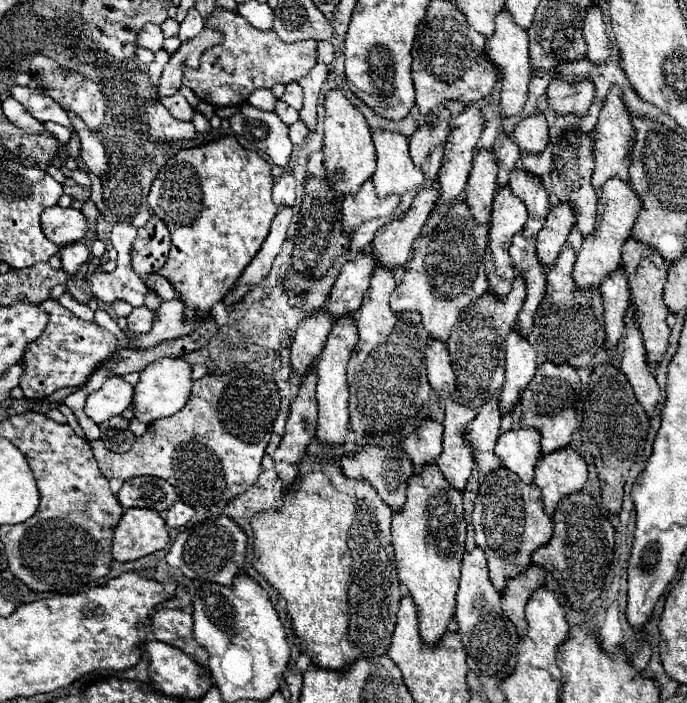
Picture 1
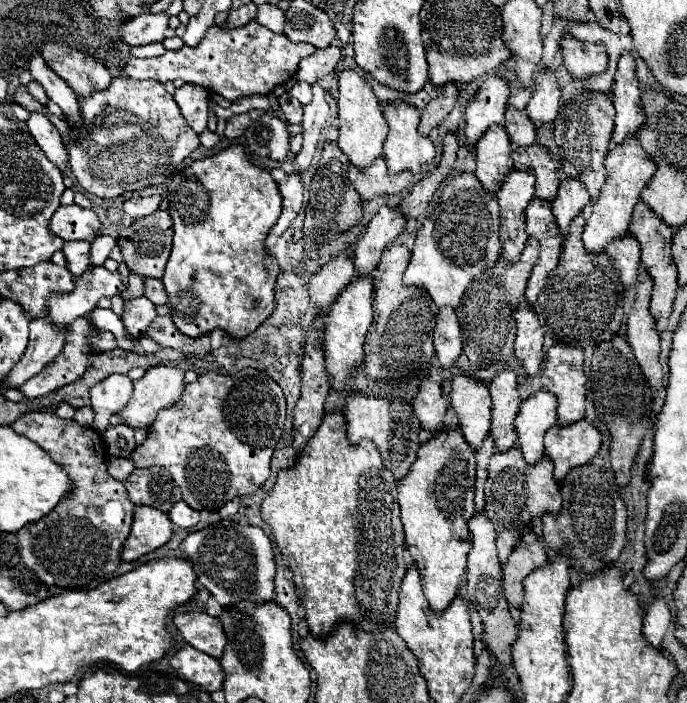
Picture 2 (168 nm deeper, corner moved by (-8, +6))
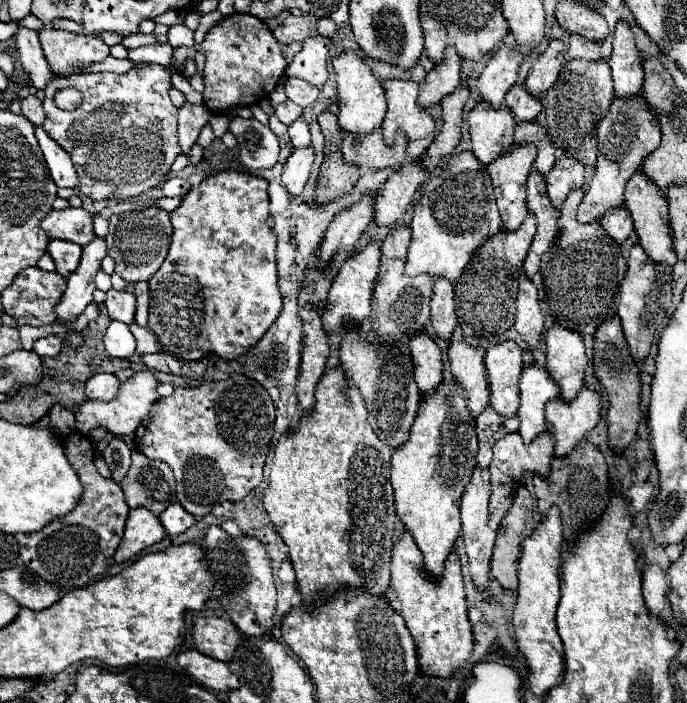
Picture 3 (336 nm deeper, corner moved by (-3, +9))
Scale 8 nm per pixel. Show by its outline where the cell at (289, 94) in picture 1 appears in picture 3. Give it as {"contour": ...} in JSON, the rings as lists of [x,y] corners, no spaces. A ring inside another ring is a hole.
{"contour":[[[287,79],[283,87],[285,87],[287,97],[291,101],[295,101],[297,105],[301,105],[303,109],[309,107],[319,95],[319,89],[315,85],[311,85],[311,83],[303,81],[303,79]]]}

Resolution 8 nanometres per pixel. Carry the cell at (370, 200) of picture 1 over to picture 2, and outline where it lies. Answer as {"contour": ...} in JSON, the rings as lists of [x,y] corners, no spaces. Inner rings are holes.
{"contour":[[[380,156],[372,166],[360,170],[356,166],[350,166],[348,178],[358,190],[362,200],[370,200],[378,194],[398,194],[402,188],[406,188],[412,180],[412,174],[388,174],[384,156]]]}

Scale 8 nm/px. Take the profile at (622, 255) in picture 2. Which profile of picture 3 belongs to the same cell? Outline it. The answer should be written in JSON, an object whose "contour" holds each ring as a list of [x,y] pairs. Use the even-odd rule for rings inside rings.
{"contour":[[[619,207],[619,211],[607,211],[607,215],[601,219],[601,225],[617,245],[625,245],[633,233],[633,221],[625,207]]]}

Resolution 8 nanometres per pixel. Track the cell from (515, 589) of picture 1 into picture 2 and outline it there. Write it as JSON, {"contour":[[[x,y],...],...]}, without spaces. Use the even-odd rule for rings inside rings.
{"contour":[[[530,526],[522,530],[522,542],[514,546],[512,554],[508,556],[506,564],[502,564],[502,582],[504,582],[504,596],[510,606],[522,604],[522,580],[534,572],[536,568],[548,562],[548,554],[544,544],[532,532]]]}

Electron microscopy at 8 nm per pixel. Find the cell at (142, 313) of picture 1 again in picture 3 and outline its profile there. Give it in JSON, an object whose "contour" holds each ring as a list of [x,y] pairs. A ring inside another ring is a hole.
{"contour":[[[115,289],[107,291],[105,307],[107,307],[111,319],[121,321],[125,325],[131,325],[135,321],[135,305],[137,303],[135,303],[135,295],[133,293],[115,291]]]}

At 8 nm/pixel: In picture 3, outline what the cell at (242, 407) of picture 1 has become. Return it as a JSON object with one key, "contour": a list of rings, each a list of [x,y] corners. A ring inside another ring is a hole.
{"contour":[[[235,373],[225,381],[201,381],[199,385],[175,387],[173,395],[159,399],[149,419],[135,431],[137,449],[149,459],[165,461],[177,481],[177,499],[183,509],[195,517],[211,513],[211,509],[223,501],[241,501],[263,481],[263,465],[273,441],[275,407],[273,401],[255,379]]]}

